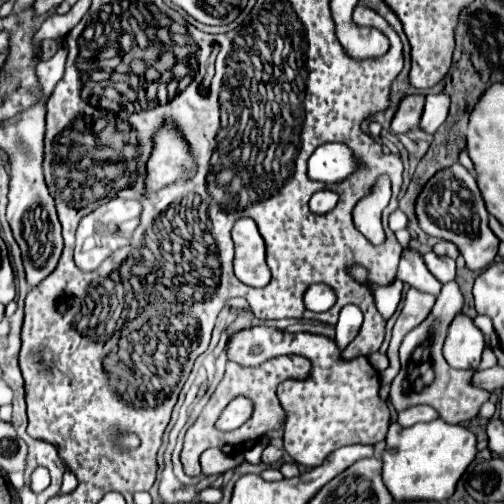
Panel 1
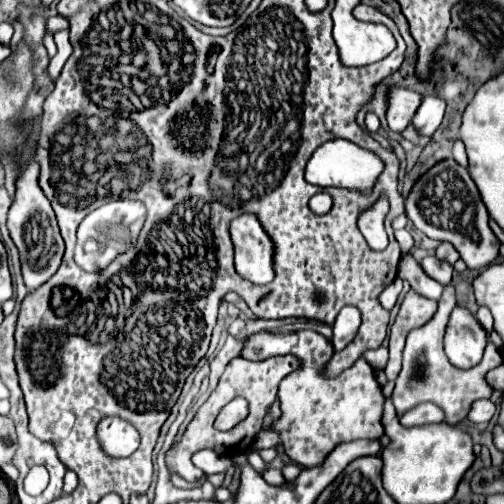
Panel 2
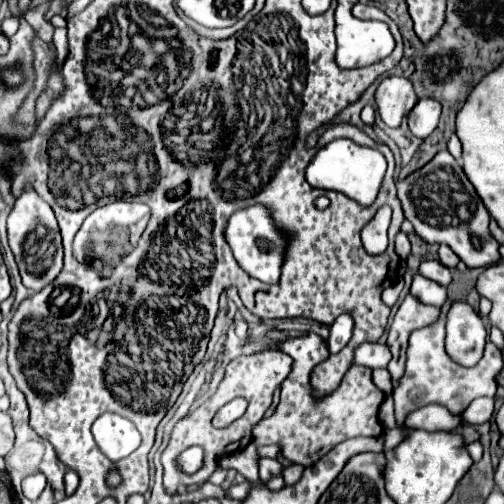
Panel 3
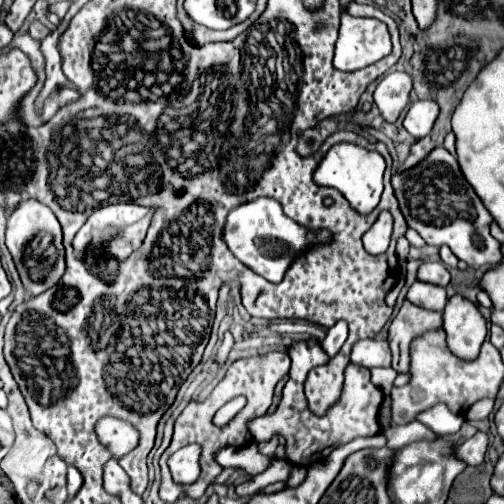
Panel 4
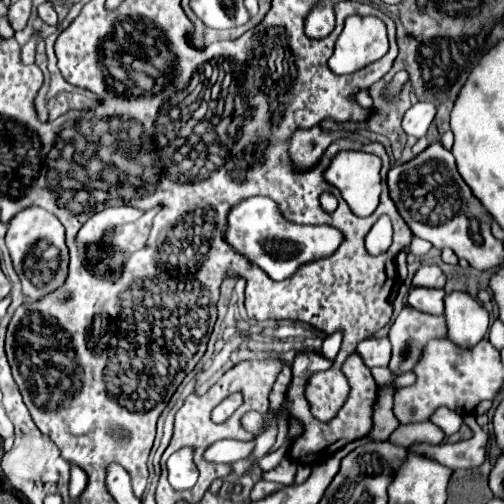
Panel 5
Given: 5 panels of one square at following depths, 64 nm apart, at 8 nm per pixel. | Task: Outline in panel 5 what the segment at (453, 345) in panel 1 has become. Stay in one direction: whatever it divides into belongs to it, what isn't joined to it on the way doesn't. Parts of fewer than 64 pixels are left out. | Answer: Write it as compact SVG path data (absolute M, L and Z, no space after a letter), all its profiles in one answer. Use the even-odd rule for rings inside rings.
M452 292L444 302L448 340L458 348L474 348L488 332L488 312L466 292Z

